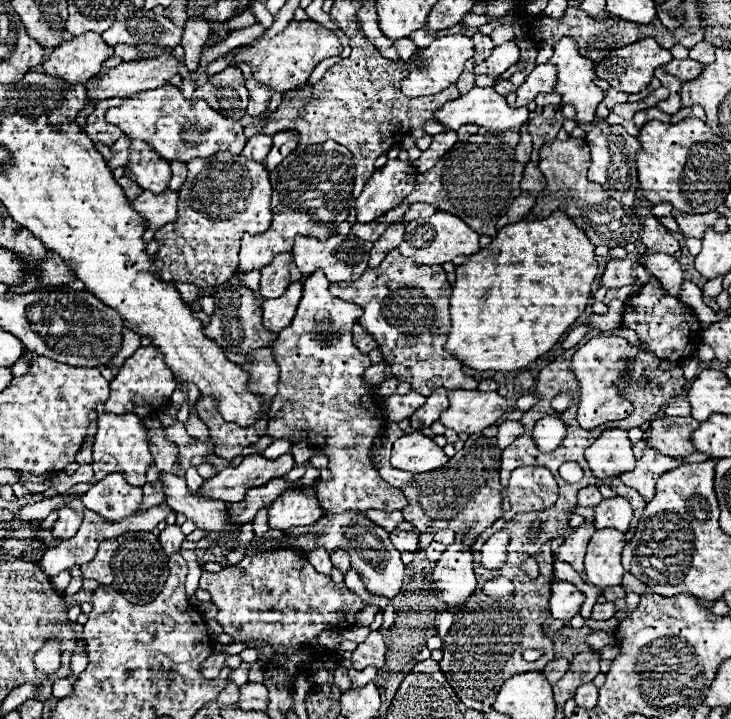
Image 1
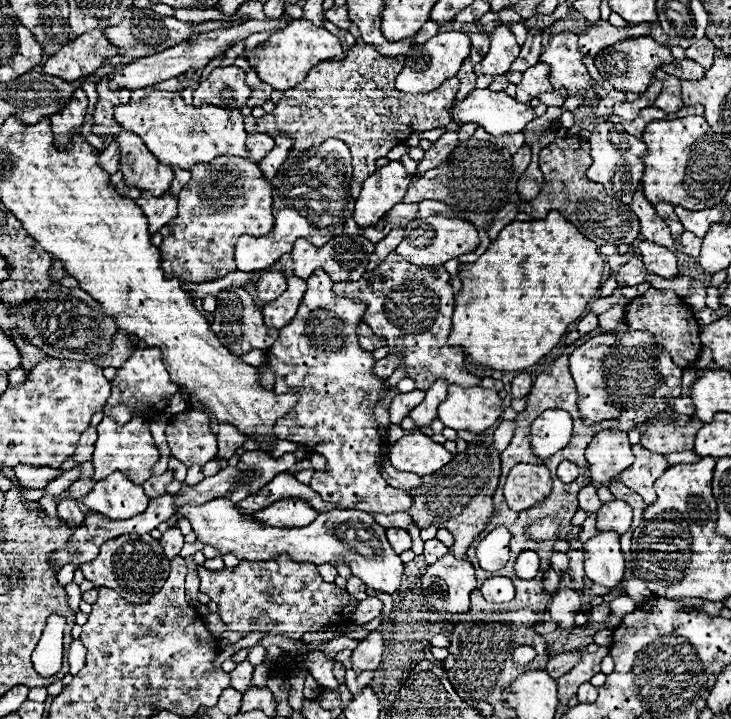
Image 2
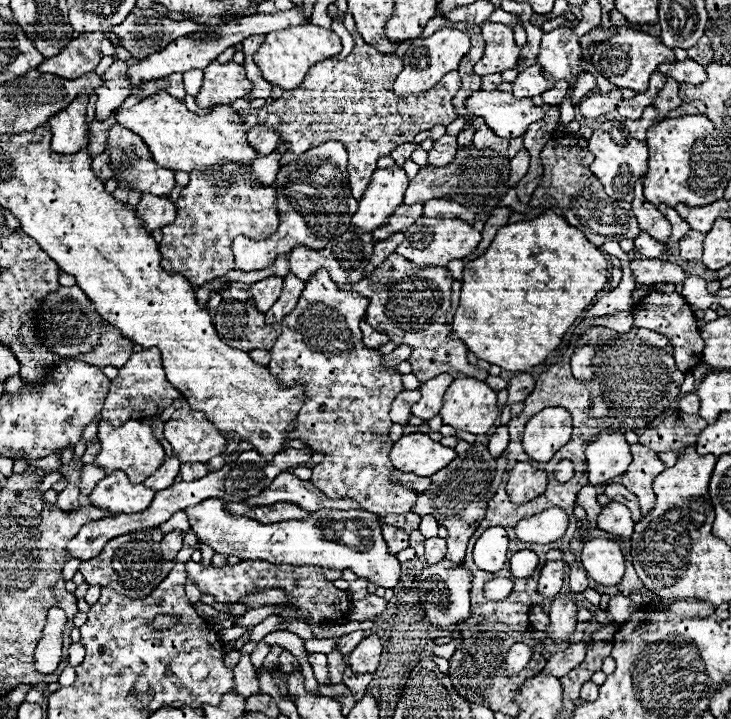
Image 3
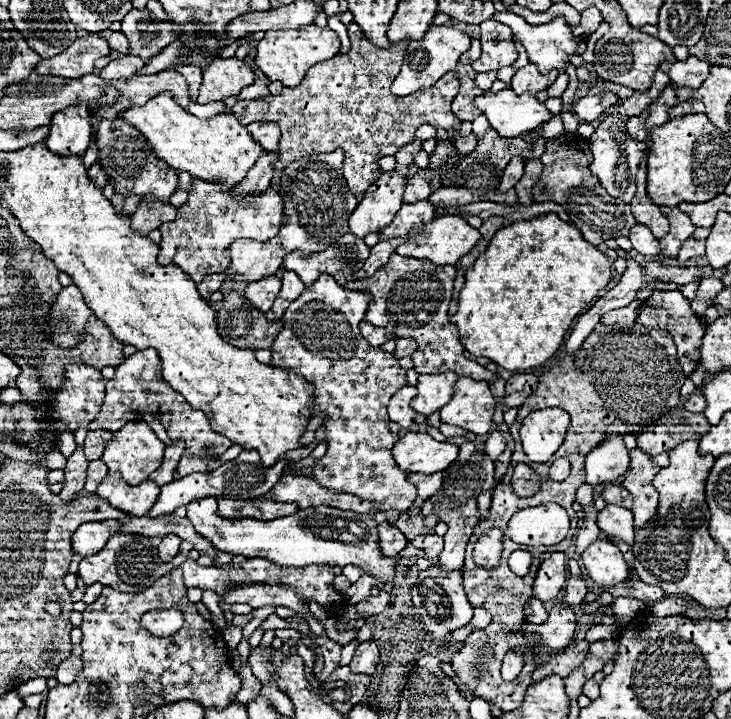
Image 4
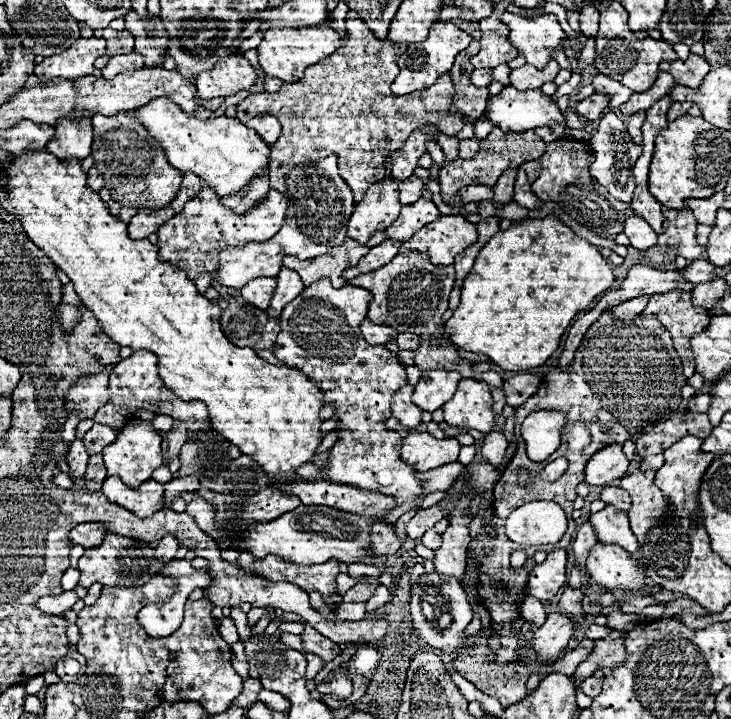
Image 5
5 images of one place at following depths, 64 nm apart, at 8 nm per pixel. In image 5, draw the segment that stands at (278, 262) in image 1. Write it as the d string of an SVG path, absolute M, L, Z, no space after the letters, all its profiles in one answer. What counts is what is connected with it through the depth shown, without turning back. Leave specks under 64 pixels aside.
M256 278L248 282L248 286L242 286L242 296L246 302L252 302L252 306L268 310L274 290L276 290L276 278Z

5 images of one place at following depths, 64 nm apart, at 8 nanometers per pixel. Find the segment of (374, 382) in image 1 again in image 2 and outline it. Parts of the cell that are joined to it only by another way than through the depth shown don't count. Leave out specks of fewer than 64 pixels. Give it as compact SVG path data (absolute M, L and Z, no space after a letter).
M388 354L386 358L382 358L382 360L378 360L378 362L374 364L372 372L374 372L374 376L376 376L376 378L388 378L388 376L396 370L396 366L398 366L398 364L400 364L400 358L398 358L398 356Z

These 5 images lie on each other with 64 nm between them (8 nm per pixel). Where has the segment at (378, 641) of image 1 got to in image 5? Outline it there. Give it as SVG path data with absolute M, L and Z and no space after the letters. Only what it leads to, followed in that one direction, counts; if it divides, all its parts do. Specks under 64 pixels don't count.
M360 644L356 654L348 662L348 672L372 678L380 664L380 658L382 658L380 652L372 644Z

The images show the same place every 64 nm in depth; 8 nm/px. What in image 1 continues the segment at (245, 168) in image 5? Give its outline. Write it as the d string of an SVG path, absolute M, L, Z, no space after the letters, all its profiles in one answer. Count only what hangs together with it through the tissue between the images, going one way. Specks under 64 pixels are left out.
M168 84L156 90L144 90L124 100L120 106L110 108L104 118L108 124L118 126L126 136L144 140L166 160L188 162L190 158L210 158L212 154L222 150L240 154L246 144L246 136L242 132L240 122L220 116L202 100L192 106L192 102L182 96L180 88Z

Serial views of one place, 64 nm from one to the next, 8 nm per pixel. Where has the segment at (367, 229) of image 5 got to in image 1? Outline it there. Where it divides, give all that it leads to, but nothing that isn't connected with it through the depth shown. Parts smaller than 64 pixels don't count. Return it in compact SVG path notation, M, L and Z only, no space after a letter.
M388 160L366 182L356 200L358 222L372 222L398 206L416 184L416 168L410 162Z

